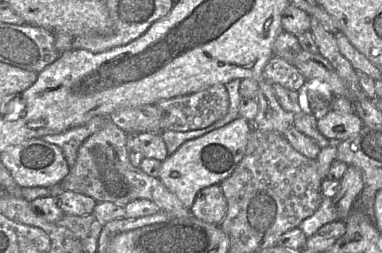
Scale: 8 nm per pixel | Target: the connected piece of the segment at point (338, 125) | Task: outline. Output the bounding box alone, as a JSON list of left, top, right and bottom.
[317,110,364,142]

